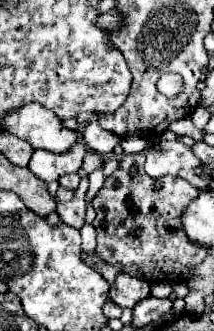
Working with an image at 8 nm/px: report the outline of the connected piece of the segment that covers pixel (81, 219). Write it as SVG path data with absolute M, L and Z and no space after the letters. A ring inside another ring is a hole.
M84 176L80 180L80 186L76 188L74 192L74 198L68 200L68 202L58 202L58 216L64 224L80 230L86 222L86 202L84 202L84 196L86 196L86 190L88 190L88 176Z

